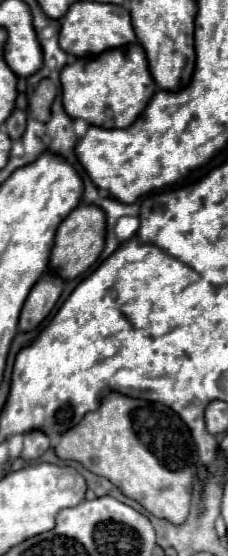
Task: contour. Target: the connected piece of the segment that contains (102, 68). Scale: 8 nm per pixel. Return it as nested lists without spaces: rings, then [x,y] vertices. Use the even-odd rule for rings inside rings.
[[[139,43],[103,51],[99,57],[77,59],[61,71],[61,85],[67,115],[73,119],[85,119],[91,125],[105,129],[129,127],[143,113],[157,91],[145,49]]]

